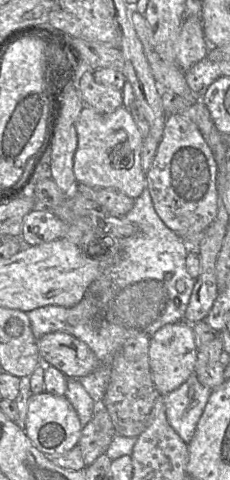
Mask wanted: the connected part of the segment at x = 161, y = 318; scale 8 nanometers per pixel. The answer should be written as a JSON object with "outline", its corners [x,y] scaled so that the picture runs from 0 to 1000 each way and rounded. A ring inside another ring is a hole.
{"outline":[[[639,392],[583,415],[574,433],[539,450],[596,471],[596,490],[539,496],[457,496],[457,504],[491,500],[500,523],[513,525],[513,542],[478,554],[448,556],[439,571],[387,594],[339,633],[313,640],[213,635],[113,650],[157,706],[222,692],[296,694],[365,713],[435,752],[435,763],[400,777],[343,788],[343,792],[296,790],[283,827],[326,852],[357,888],[400,873],[409,840],[448,838],[478,790],[483,758],[539,715],[609,696],[661,700],[726,675],[804,671],[804,648],[848,592],[848,581],[826,577],[804,554],[826,515],[683,448]],[[722,569],[752,573],[735,585],[722,583]]]}

